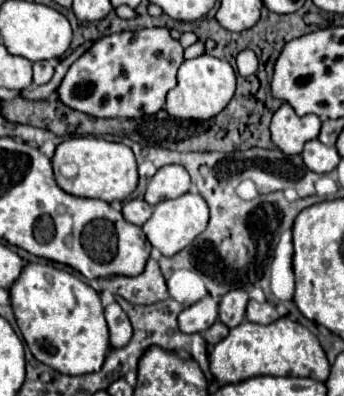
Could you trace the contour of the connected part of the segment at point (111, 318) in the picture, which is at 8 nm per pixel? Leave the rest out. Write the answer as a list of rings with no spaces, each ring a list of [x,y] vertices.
[[[113,302],[105,308],[105,320],[109,326],[109,334],[111,334],[111,346],[113,348],[125,346],[133,336],[133,328],[131,328],[127,314],[121,310],[121,306],[117,302]]]

